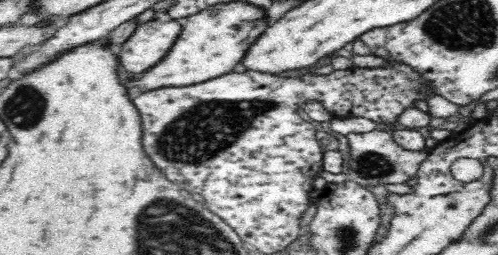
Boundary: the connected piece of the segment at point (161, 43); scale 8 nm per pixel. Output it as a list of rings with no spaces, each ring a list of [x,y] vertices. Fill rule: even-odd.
[[[173,19],[141,23],[121,45],[117,55],[121,68],[139,74],[155,66],[169,52],[181,29],[179,21]]]

